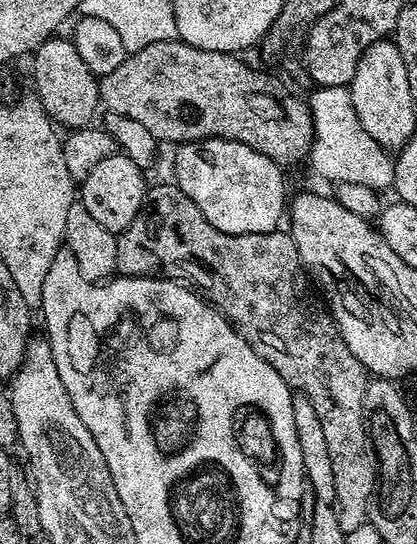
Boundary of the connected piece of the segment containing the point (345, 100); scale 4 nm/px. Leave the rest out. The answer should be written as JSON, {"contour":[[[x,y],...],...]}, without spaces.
{"contour":[[[346,86],[317,87],[307,97],[309,110],[313,112],[313,149],[307,158],[317,173],[322,173],[330,183],[363,183],[378,191],[387,190],[393,183],[394,158],[359,123],[351,95]]]}

